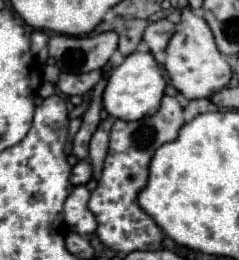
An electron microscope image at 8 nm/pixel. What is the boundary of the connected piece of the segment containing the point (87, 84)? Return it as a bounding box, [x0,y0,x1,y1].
[58,71,102,95]

